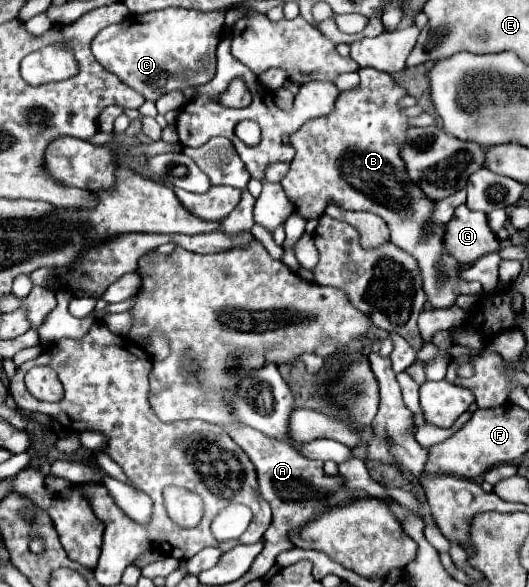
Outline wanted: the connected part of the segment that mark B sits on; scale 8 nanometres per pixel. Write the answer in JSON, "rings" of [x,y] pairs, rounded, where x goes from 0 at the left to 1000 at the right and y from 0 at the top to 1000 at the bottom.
{"rings":[[[682,116],[682,140],[664,153],[645,153],[633,167],[633,184],[607,201],[580,204],[554,232],[550,249],[558,252],[558,269],[550,273],[543,300],[531,307],[531,317],[558,351],[558,361],[577,375],[595,375],[611,368],[618,344],[637,348],[648,358],[690,358],[720,368],[735,392],[739,412],[766,429],[781,433],[792,446],[800,470],[800,494],[819,525],[853,525],[860,508],[871,501],[905,501],[905,480],[875,480],[864,474],[868,450],[837,426],[837,385],[822,385],[819,402],[803,402],[811,392],[811,368],[819,358],[819,344],[800,337],[800,327],[769,303],[762,290],[762,276],[754,269],[754,242],[762,242],[762,228],[769,225],[769,198],[758,194],[750,174],[766,164],[766,153],[754,150],[743,133],[709,116]]]}

